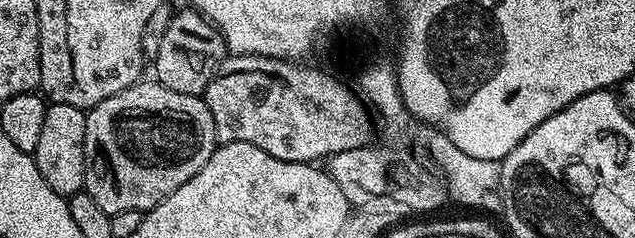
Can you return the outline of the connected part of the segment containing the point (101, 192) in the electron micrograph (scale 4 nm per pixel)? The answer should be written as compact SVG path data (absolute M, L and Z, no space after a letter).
M157 79L139 80L124 91L96 103L86 113L84 127L84 159L86 160L86 183L84 191L104 207L108 214L120 211L145 211L154 209L176 187L184 187L204 163L208 163L219 144L216 127L212 123L212 111L208 111L201 96L180 95L164 87Z

